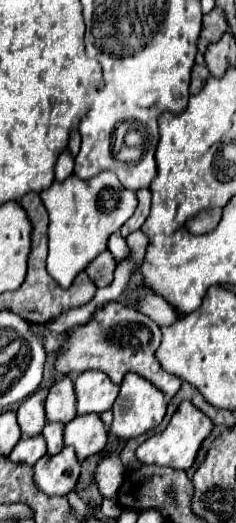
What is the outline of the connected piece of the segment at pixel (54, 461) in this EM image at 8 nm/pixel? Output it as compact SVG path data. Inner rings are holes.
M70 446L56 456L44 456L34 464L34 482L48 496L66 496L78 484L80 462Z

